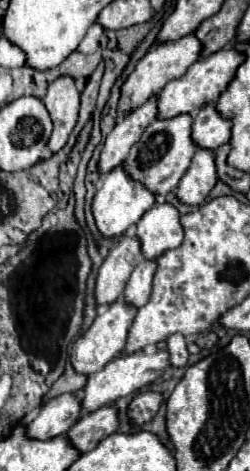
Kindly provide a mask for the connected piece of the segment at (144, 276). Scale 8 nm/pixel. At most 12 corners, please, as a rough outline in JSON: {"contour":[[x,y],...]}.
{"contour":[[143,260],[131,272],[125,300],[135,308],[149,300],[155,260]]}

